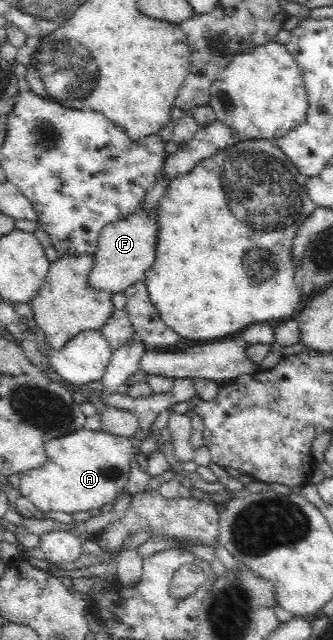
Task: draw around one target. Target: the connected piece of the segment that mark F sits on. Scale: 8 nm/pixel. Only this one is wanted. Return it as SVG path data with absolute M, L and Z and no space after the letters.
M144 208L105 225L100 232L96 251L92 255L93 267L89 271L89 285L94 290L109 290L109 293L114 294L123 293L127 287L134 285L134 282L142 281L156 257L157 225L156 209Z

